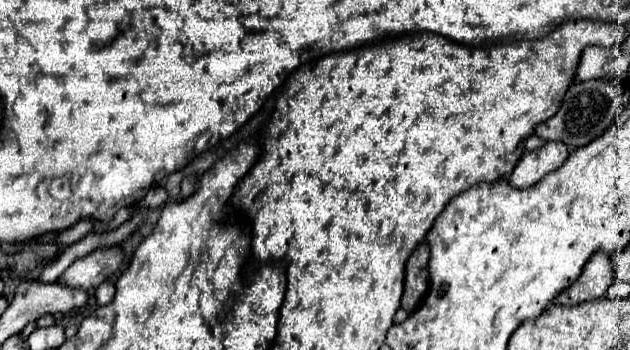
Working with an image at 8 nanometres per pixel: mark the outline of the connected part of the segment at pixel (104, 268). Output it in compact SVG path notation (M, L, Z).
M118 248L96 250L90 256L84 256L76 260L72 266L68 266L56 282L66 288L94 290L98 284L102 284L110 274L118 270L120 262L122 262L122 252Z

